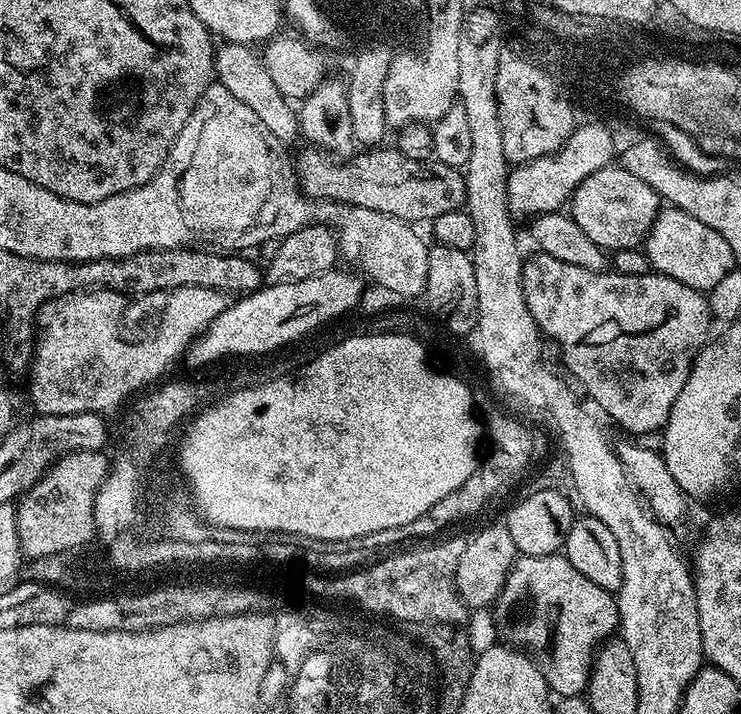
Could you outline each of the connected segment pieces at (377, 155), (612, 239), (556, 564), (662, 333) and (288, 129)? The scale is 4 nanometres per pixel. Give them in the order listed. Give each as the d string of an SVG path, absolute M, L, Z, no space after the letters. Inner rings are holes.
M304 146L294 156L296 178L305 196L322 200L337 200L366 210L378 210L394 218L431 222L466 204L464 177L461 169L439 162L406 158L395 146L376 146L348 159L333 158L318 148ZM361 155L361 156L360 156Z
M609 166L602 170L594 170L594 174L587 176L575 188L570 201L572 220L578 224L580 230L586 232L586 236L592 242L609 253L626 250L627 248L640 248L644 241L647 240L648 232L652 229L652 223L655 222L656 215L661 210L662 201L660 195L650 186L646 186L646 182L642 182L642 178L638 178L638 174L630 174L630 170L626 170L622 166Z
M557 554L554 556L522 556L517 555L516 563L512 565L508 571L508 577L504 583L504 588L500 592L500 596L496 599L494 605L494 615L496 617L496 630L501 641L507 642L509 645L515 646L528 654L537 654L536 652L548 652L548 656L539 657L538 664L540 668L546 670L544 673L545 680L551 691L557 697L579 696L587 689L588 679L592 677L592 666L594 663L594 653L599 649L600 645L605 643L609 638L615 637L618 632L620 622L620 611L616 605L616 597L613 593L607 592L602 586L598 586L594 582L590 582L590 578L586 578L586 574L578 574L578 570L574 570L574 566L568 561L567 556Z
M545 254L527 257L524 260L522 270L522 286L524 287L524 297L528 303L528 309L534 322L539 326L541 333L547 339L555 340L560 346L563 356L563 363L574 375L580 376L584 383L584 388L588 391L588 396L617 424L620 428L625 428L628 432L656 432L659 433L667 424L670 418L670 410L682 394L682 386L686 386L686 378L692 369L692 362L696 358L696 353L700 351L702 345L709 339L708 327L714 324L714 317L708 311L708 297L703 292L694 290L682 282L678 282L669 276L659 274L649 274L647 276L619 276L617 272L605 270L603 272L591 272L584 270L581 266L571 265L569 262L562 262L559 258L550 257Z
M221 43L214 52L214 76L218 83L226 86L226 90L230 90L230 94L234 94L234 98L238 98L238 102L254 110L256 117L262 121L262 126L266 126L266 130L270 130L274 138L278 138L281 142L297 139L297 109L293 101L287 100L282 90L274 86L270 73L266 71L261 53L255 47L246 44Z

